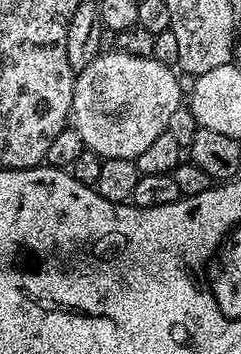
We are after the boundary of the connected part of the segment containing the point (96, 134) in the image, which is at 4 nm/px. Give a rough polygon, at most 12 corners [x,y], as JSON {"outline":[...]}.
{"outline":[[102,51],[69,112],[86,150],[135,159],[182,108],[178,74]]}

